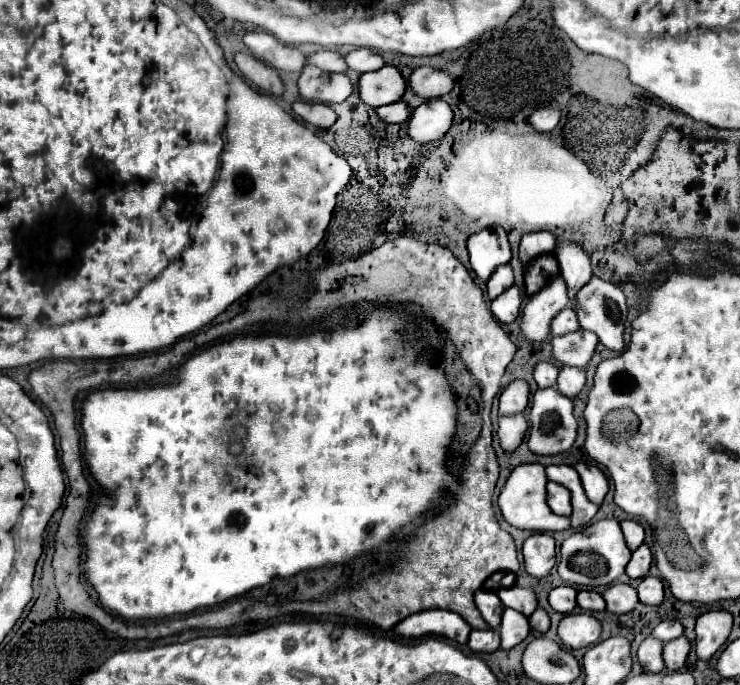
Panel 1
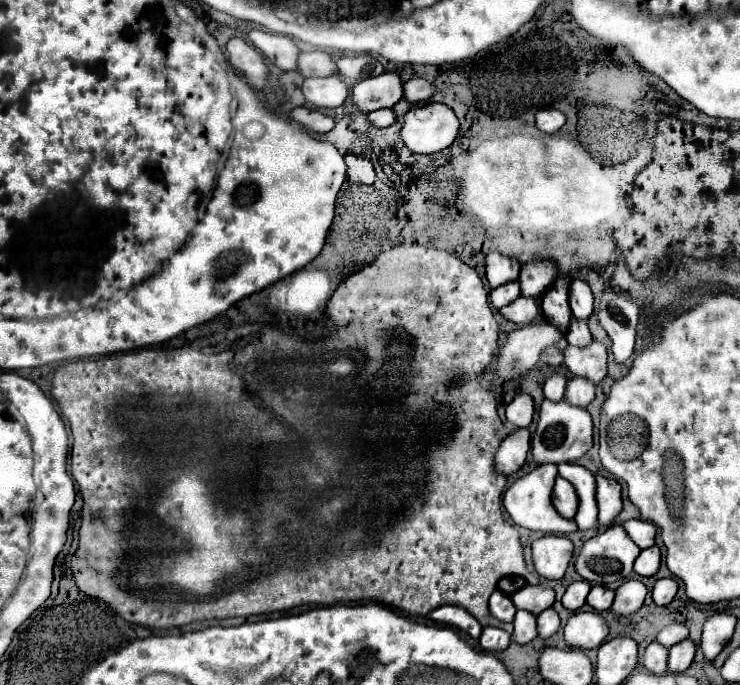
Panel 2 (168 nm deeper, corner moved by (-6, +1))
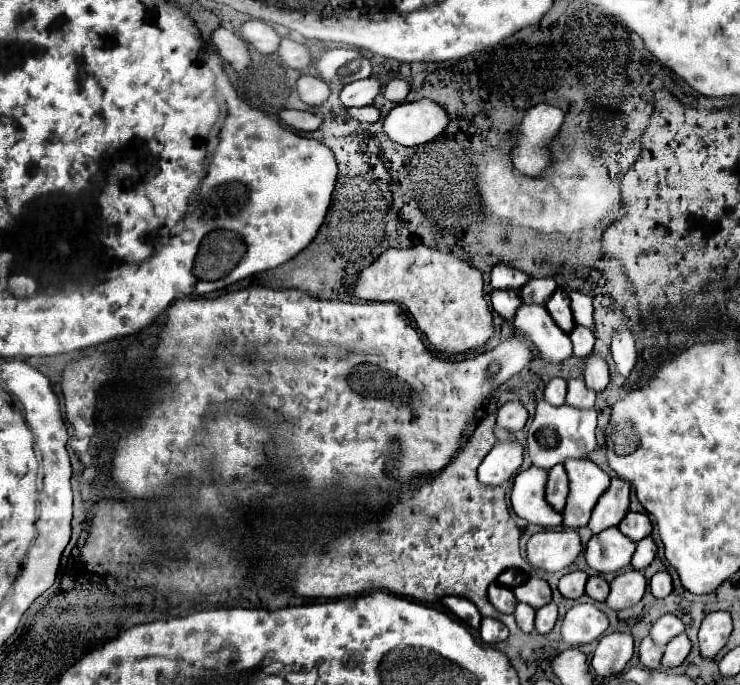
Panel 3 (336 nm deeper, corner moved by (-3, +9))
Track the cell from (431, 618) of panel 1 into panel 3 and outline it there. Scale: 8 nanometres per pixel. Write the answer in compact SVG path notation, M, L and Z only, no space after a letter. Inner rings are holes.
M443 597L441 605L445 609L449 609L453 615L457 615L461 621L465 621L469 627L479 629L481 613L477 611L477 607L469 599L465 599L465 597Z

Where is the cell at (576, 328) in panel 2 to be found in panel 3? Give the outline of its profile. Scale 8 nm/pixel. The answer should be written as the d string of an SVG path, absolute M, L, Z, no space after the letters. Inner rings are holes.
M575 325L575 329L569 333L571 341L573 341L573 355L583 359L587 355L591 355L593 351L593 331L589 327L583 327L583 325Z

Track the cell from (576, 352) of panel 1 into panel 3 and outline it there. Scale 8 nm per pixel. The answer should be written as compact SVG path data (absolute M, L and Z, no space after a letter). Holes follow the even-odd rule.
M595 353L585 357L583 359L583 379L591 389L603 391L609 383L609 365L607 365L607 361L601 355L595 355Z

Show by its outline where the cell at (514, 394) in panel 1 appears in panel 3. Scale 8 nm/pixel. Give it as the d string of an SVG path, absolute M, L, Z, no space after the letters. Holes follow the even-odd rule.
M509 401L497 411L497 425L509 431L519 431L527 423L527 409L521 401Z

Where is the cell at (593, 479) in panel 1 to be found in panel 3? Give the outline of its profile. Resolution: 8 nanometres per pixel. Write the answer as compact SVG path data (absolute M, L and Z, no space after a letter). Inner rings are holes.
M613 477L611 485L599 497L591 513L589 529L593 533L601 533L605 527L619 525L621 519L627 515L627 507L629 507L629 483L619 477Z

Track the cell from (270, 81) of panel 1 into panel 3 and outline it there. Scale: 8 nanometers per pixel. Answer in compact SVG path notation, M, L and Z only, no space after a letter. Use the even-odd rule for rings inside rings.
M229 29L213 31L213 43L215 43L221 59L229 61L235 71L245 71L249 67L251 55L249 55L247 43L241 37L237 37L233 31L229 31Z

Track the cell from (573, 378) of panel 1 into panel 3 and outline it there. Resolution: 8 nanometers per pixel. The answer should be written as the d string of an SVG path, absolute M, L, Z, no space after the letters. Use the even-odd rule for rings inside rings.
M569 379L567 387L567 403L579 409L591 409L595 403L595 391L585 385L583 379Z

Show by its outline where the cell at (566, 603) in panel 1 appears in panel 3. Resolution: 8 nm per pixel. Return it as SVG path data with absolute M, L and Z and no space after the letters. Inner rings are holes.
M573 571L561 577L559 581L559 591L567 599L579 599L585 593L585 583L589 575L585 571Z

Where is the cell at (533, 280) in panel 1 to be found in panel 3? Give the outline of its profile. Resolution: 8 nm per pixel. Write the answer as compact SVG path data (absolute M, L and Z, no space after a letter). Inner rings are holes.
M557 287L557 291L547 299L545 309L549 311L549 315L553 317L553 321L565 331L569 333L575 327L573 315L571 315L571 307L569 307L569 293L561 287Z

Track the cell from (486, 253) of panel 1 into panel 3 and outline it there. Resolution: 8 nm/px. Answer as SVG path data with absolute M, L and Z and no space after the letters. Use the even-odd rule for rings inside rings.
M505 263L495 265L491 271L493 289L519 289L519 287L523 287L525 279L529 279L527 273L523 273L521 269L515 269L511 265L505 265Z

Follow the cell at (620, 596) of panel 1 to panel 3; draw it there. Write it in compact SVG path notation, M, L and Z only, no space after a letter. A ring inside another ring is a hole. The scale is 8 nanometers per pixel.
M635 569L625 571L611 581L611 593L605 603L615 611L629 609L641 601L645 587L647 587L647 581L641 571L635 571Z

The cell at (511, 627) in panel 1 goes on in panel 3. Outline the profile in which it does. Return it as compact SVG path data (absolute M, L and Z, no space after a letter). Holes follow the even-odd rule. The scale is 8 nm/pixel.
M519 603L515 609L515 621L523 633L531 633L535 629L535 609L525 603Z

